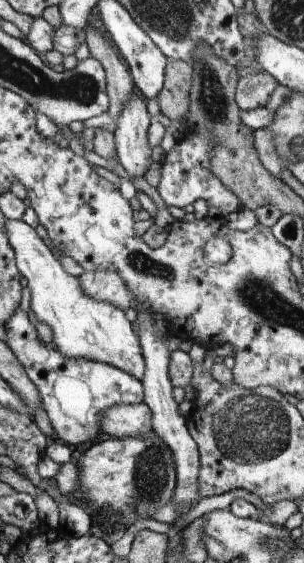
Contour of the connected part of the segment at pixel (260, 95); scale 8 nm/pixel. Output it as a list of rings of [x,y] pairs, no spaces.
[[[267,71],[247,74],[238,79],[236,99],[243,110],[267,105],[275,87],[280,83]]]

